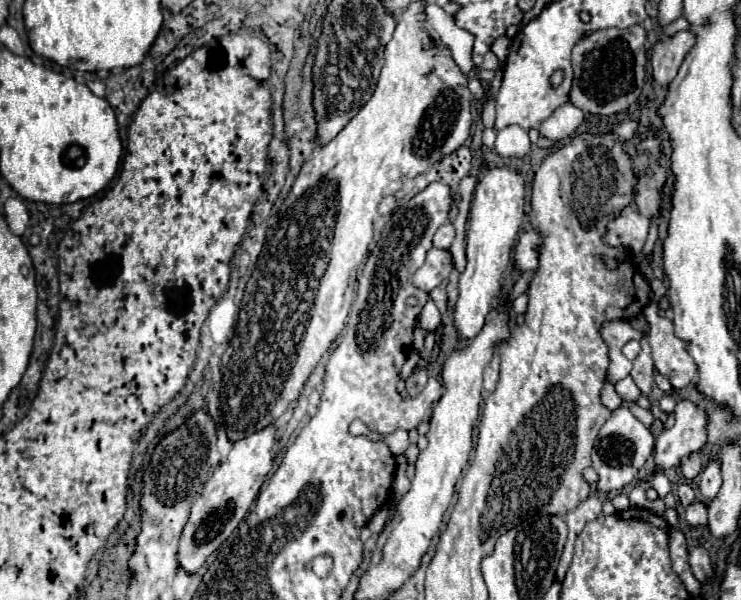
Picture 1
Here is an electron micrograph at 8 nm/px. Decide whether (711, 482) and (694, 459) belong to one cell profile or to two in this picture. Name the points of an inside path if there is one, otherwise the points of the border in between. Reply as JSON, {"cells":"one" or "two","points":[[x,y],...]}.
{"cells":"two","points":[[696,480],[704,464]]}

